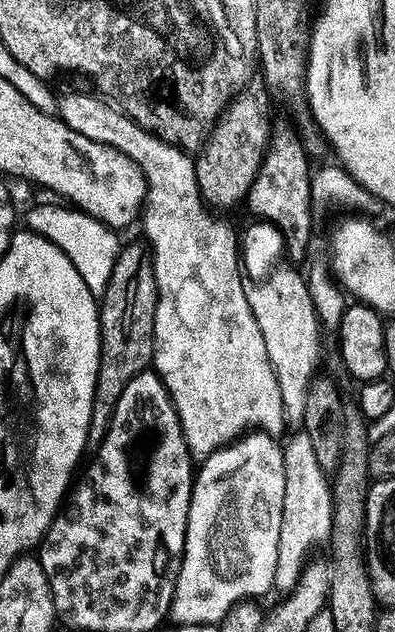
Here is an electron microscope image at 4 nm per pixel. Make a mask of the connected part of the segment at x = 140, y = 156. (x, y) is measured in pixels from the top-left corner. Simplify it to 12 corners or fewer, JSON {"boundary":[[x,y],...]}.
{"boundary":[[100,96],[67,128],[145,176],[152,368],[194,458],[280,434],[239,237],[194,158]]}

